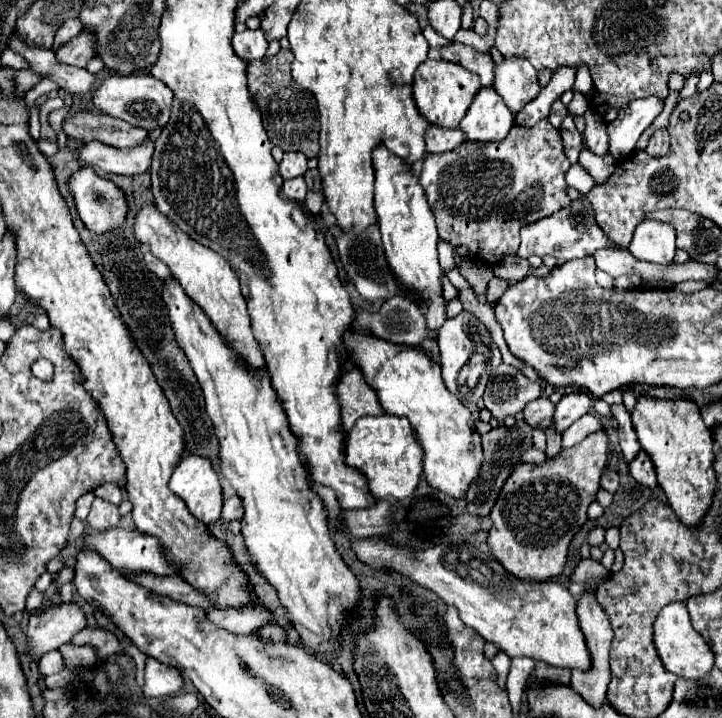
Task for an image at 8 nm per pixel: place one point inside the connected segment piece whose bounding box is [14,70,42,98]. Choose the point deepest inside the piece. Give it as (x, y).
(26, 79)

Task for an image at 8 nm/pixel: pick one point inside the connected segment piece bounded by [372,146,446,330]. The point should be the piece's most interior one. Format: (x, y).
(406, 222)

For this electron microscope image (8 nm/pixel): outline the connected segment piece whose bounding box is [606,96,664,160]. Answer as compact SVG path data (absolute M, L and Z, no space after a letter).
M656 96L634 100L626 108L622 108L618 112L616 120L612 120L606 126L608 144L610 144L608 154L614 156L616 160L626 158L634 150L634 146L636 146L638 138L642 136L642 132L662 112L662 108L664 108L664 104Z

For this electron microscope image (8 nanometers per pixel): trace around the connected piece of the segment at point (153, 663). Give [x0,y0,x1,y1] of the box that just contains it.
[144,656,184,698]

